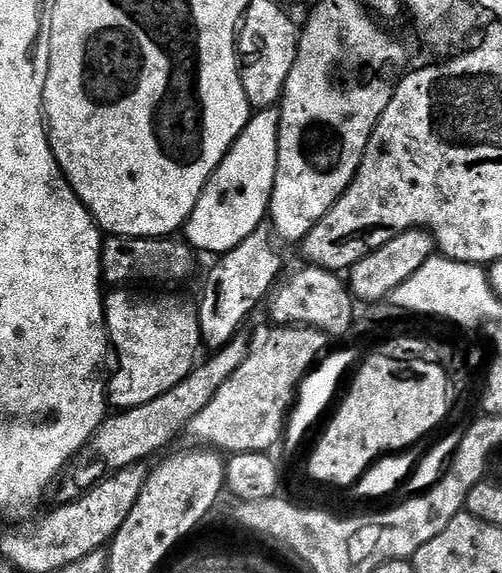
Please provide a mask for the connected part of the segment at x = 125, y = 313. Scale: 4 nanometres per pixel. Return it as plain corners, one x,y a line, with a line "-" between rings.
115,290
115,292
106,297
105,307
107,309
107,335
109,337
110,347
113,349
113,360
115,356
115,373
110,373
109,379
106,381
107,398
110,407
115,410
126,410
136,408
137,406
145,406
145,402
153,402
153,398
161,398
161,394
165,394
169,390
173,390
173,386
177,382
181,382
191,373
193,365
196,363
195,351
201,348
201,333
199,330
199,314
194,303
186,304
183,300
178,300
175,296
159,296
156,300
142,300
139,296
134,296
131,290

